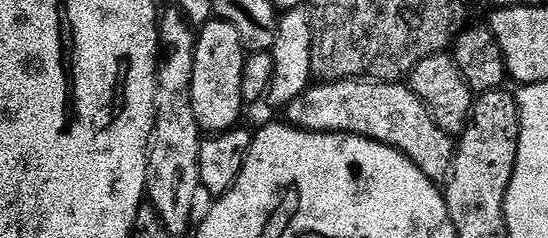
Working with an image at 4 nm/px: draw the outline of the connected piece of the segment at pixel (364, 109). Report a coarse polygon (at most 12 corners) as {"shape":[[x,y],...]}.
{"shape":[[346,78],[285,107],[312,134],[356,134],[446,183],[457,142],[410,85]]}

